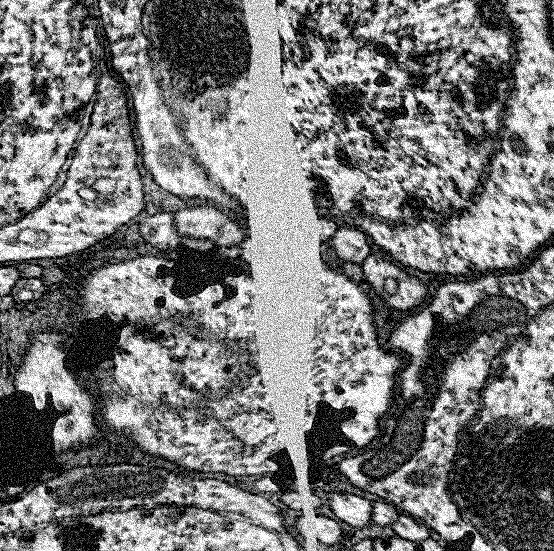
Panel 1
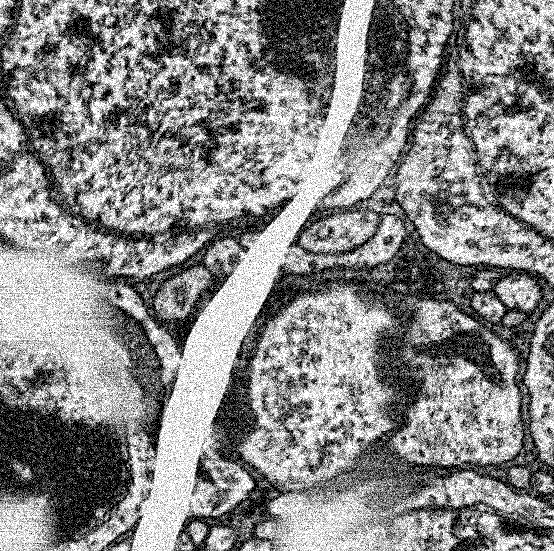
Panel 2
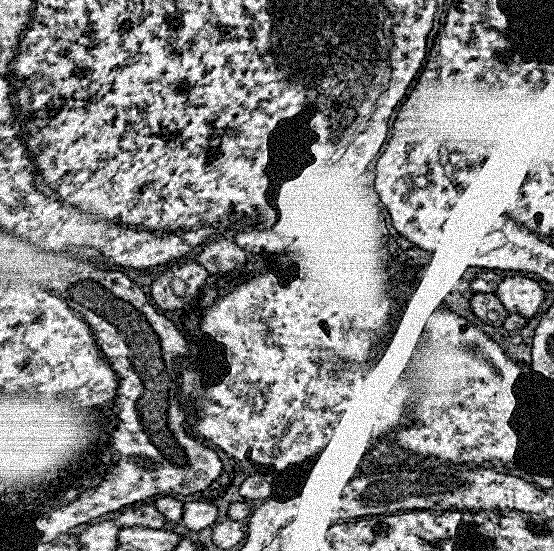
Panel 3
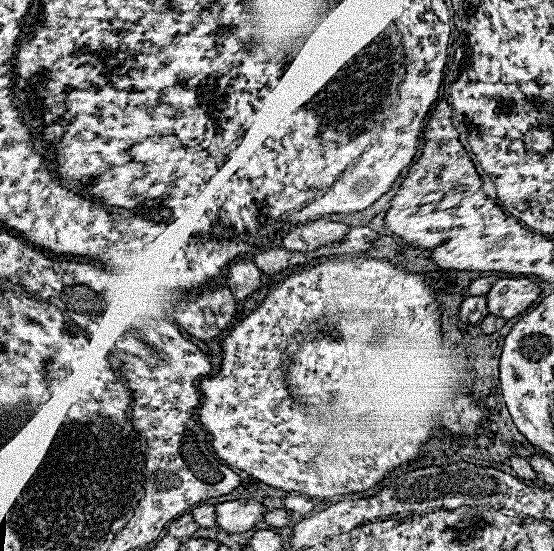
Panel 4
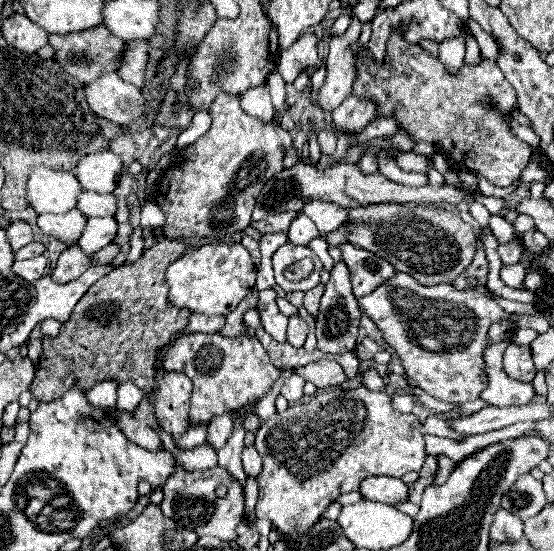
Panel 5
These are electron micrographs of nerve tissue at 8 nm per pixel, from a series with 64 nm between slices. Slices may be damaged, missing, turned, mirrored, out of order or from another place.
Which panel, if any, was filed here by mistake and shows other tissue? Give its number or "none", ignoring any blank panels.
5

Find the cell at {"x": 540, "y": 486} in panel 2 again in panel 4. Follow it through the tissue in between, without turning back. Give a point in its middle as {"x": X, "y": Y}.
{"x": 547, "y": 473}

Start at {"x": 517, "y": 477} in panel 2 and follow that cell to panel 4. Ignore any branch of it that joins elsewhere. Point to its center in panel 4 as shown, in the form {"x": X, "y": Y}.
{"x": 520, "y": 466}

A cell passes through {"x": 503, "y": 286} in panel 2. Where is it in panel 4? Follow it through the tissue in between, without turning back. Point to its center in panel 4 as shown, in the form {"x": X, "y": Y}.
{"x": 513, "y": 297}

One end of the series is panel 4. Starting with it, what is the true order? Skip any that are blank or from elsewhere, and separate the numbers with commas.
4, 1, 3, 2

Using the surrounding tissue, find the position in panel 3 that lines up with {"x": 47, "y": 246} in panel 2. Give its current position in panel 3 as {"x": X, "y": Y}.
{"x": 30, "y": 229}

